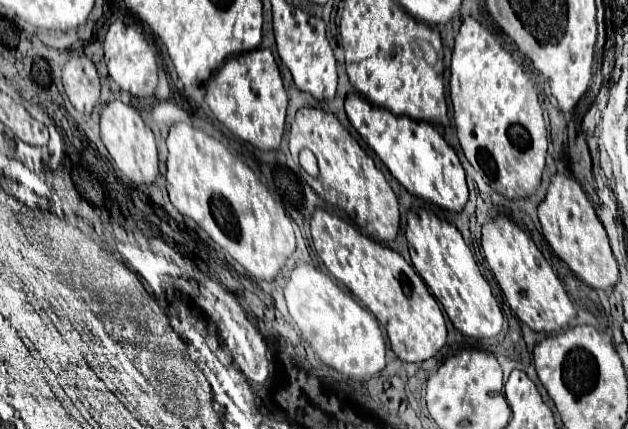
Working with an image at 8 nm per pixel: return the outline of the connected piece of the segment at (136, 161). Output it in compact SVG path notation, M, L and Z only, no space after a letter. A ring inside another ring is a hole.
M112 100L106 104L100 116L100 138L110 152L116 166L134 182L134 184L152 184L158 176L158 152L150 126L140 118L140 114L124 104L122 100Z

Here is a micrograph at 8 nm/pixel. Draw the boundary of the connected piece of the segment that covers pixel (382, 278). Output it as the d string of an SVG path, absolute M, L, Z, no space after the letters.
M316 210L310 220L312 244L328 272L340 280L386 328L392 352L404 362L424 362L446 344L446 320L416 270L394 250L376 244L344 220Z

